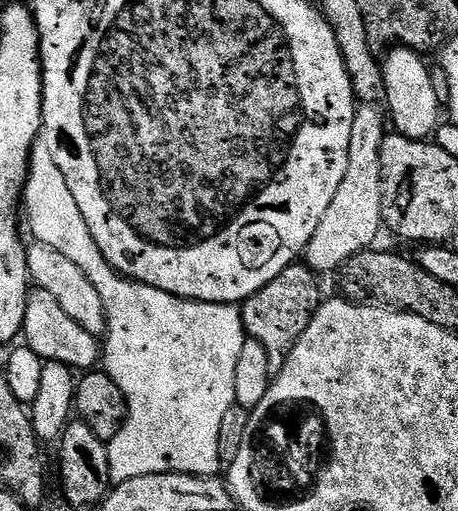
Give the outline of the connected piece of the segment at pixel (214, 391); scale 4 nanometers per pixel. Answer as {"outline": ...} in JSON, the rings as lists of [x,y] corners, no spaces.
{"outline":[[[41,142],[35,144],[30,152],[30,173],[26,175],[26,190],[24,193],[24,220],[30,223],[30,232],[34,235],[33,239],[44,246],[53,246],[54,249],[60,250],[60,254],[67,256],[75,266],[80,266],[80,271],[84,274],[84,278],[88,278],[88,282],[92,282],[92,286],[96,288],[96,294],[100,294],[100,302],[104,304],[104,314],[106,315],[106,335],[104,337],[104,370],[112,378],[112,382],[116,382],[116,386],[120,386],[120,390],[126,399],[126,421],[122,424],[122,429],[116,434],[116,438],[112,438],[106,446],[108,450],[108,462],[110,463],[110,478],[114,484],[123,484],[132,478],[144,478],[144,474],[188,474],[189,476],[218,476],[223,471],[224,460],[222,464],[222,423],[226,420],[226,415],[229,414],[230,408],[235,407],[234,399],[236,398],[236,361],[240,359],[240,350],[244,347],[244,342],[248,339],[248,333],[244,322],[242,321],[242,310],[237,304],[209,304],[208,302],[200,302],[199,300],[185,300],[179,296],[168,294],[164,290],[156,290],[147,284],[141,284],[135,280],[129,280],[128,277],[122,276],[102,257],[100,246],[96,246],[96,238],[92,238],[92,230],[88,230],[88,222],[84,222],[84,214],[80,214],[80,206],[76,206],[76,198],[72,198],[72,190],[68,190],[68,182],[64,182],[64,174],[60,174],[60,166],[56,166],[55,160],[52,158],[52,150],[48,150],[48,146]]]}

